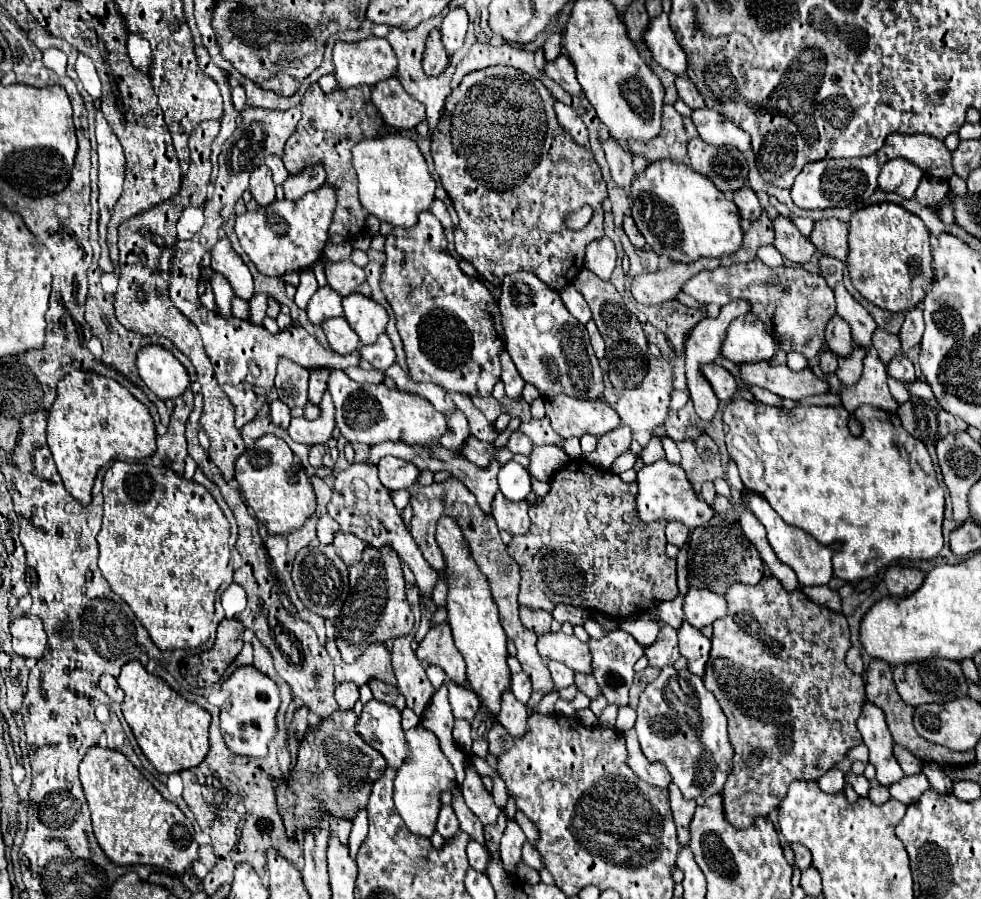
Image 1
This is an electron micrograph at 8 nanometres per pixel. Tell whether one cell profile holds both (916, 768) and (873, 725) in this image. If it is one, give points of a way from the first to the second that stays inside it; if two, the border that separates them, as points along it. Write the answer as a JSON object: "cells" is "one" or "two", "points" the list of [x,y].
{"cells":"two","points":[[894,743],[894,753],[896,755],[896,758],[898,759],[898,762],[900,763],[900,766],[902,767],[902,770],[904,771],[905,777]]}

